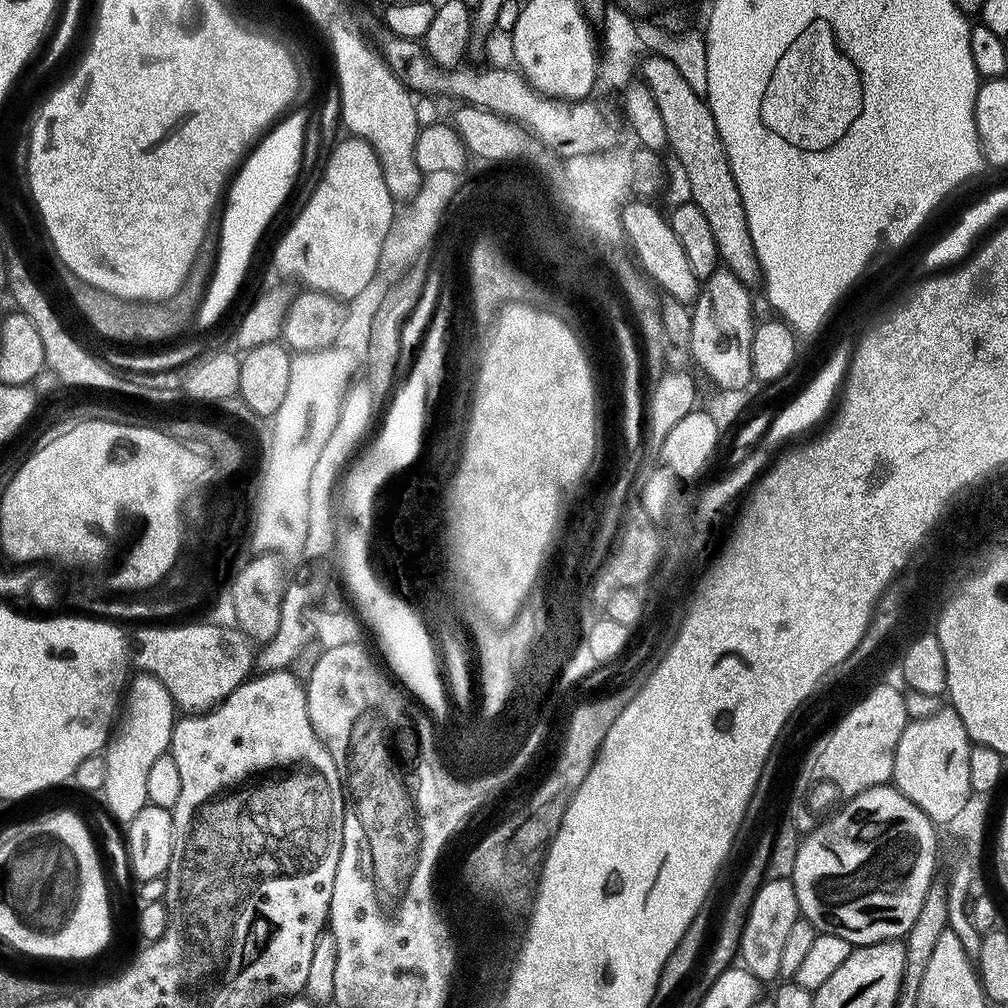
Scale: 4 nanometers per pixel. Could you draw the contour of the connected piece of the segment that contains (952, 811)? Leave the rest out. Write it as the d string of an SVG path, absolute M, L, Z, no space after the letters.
M942 706L926 718L911 721L902 730L902 738L898 738L894 754L891 783L906 798L910 798L910 802L914 802L914 806L922 810L922 814L926 814L926 818L930 818L933 825L951 826L954 817L961 812L962 806L966 806L966 802L974 794L970 786L970 750L973 746L960 715L951 706Z

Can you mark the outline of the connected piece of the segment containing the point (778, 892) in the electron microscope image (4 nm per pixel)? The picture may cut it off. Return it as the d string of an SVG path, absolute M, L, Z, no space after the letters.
M765 879L756 891L756 897L748 908L748 917L744 923L744 933L740 939L738 953L743 967L761 982L777 979L780 976L782 946L786 943L787 934L794 926L794 922L799 919L801 919L800 907L791 879Z

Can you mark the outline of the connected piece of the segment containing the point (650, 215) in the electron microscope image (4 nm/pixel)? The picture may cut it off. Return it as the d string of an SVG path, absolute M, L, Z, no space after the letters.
M650 202L634 203L638 204L629 203L623 209L623 225L627 243L639 267L661 293L676 298L682 304L691 305L700 295L702 282L694 270L690 270L690 258L686 258L686 250L682 242L678 242L678 234L674 234L664 212L662 214L654 205L646 204Z

